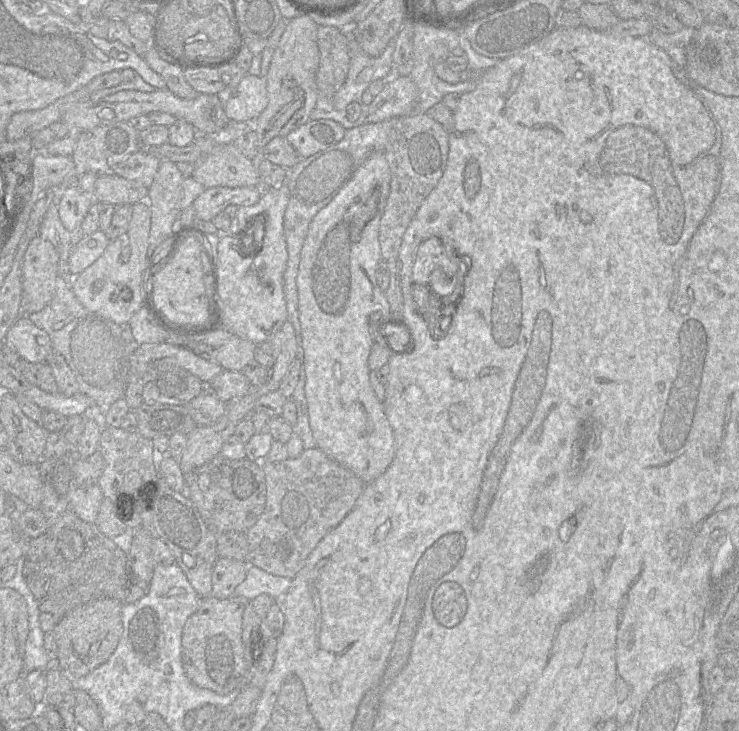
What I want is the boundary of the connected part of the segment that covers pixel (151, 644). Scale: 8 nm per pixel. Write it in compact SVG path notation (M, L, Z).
M150 607L139 611L131 620L129 637L134 651L144 664L151 664L159 654L160 624Z

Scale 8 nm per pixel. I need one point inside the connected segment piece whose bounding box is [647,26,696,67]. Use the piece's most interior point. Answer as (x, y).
(675, 44)

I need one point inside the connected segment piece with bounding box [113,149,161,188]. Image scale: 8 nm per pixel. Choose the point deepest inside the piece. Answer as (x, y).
(141, 166)

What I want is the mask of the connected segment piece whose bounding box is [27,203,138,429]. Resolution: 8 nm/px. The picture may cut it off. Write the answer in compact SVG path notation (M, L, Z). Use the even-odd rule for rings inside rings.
M51 203L40 224L39 235L49 240L59 254L56 290L52 300L40 311L27 314L29 319L39 328L46 331L50 337L53 351L61 354L75 375L79 384L80 393L90 397L94 401L94 412L92 417L100 428L106 426L105 414L110 406L120 398L131 381L131 355L138 347L136 341L126 342L121 336L122 326L86 309L77 299L73 291L74 275L69 269L69 257L72 251L70 231L68 231L60 220L58 205Z

